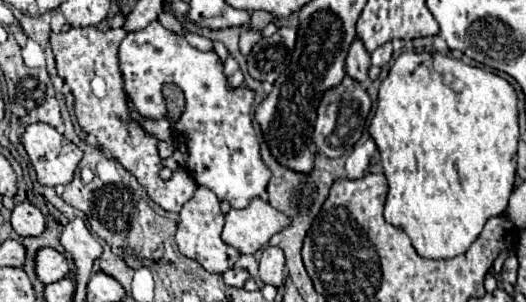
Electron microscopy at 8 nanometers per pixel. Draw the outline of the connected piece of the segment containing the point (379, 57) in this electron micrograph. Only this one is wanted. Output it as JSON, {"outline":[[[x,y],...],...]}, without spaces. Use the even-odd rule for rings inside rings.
{"outline":[[[391,42],[379,46],[379,48],[371,54],[371,64],[383,68],[383,66],[389,62],[389,58],[391,58]]]}

